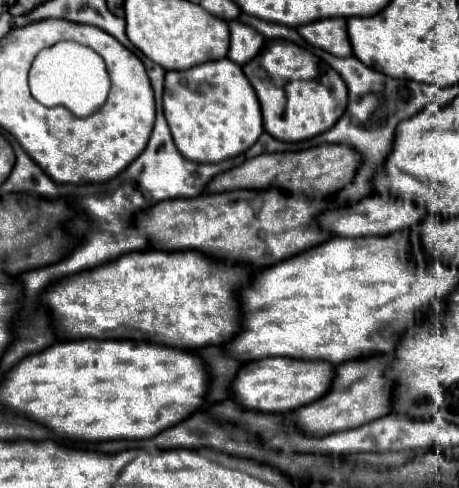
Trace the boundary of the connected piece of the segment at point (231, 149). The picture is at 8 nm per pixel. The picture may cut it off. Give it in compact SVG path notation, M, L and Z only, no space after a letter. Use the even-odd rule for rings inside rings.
M229 58L205 62L191 70L171 70L165 76L163 112L167 116L175 146L189 160L221 162L249 146L263 132L263 118L257 94L247 82L241 66ZM211 86L211 92L201 92Z

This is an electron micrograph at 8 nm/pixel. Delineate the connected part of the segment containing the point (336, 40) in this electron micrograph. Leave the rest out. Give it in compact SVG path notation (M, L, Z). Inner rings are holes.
M335 18L335 20L317 20L311 24L303 24L299 28L299 34L313 46L323 48L335 56L351 56L351 42L347 36L347 20Z

